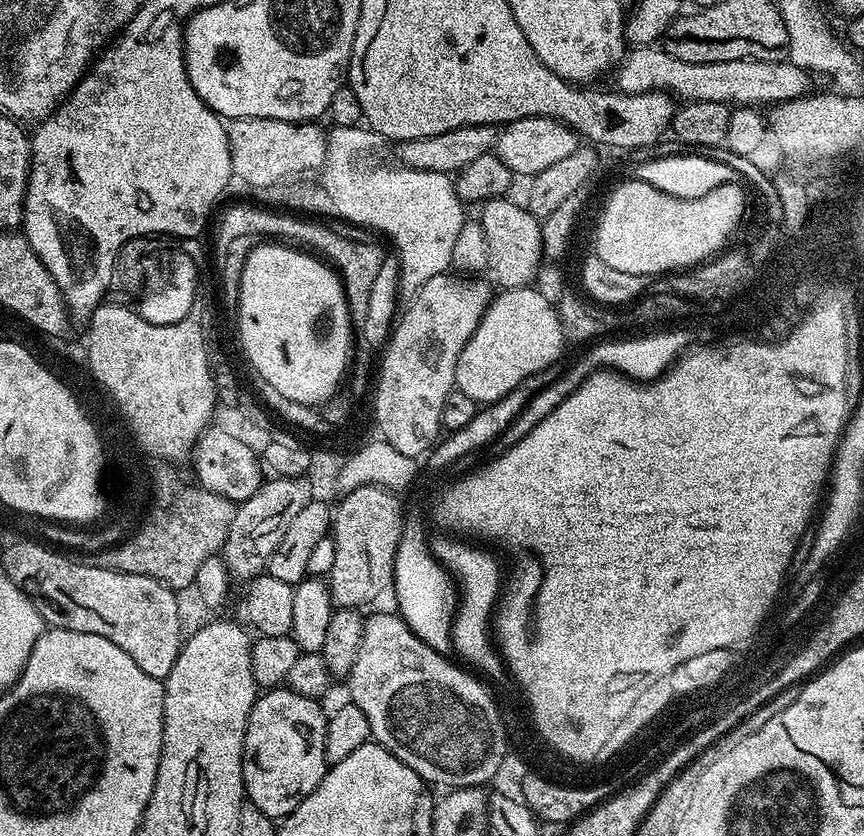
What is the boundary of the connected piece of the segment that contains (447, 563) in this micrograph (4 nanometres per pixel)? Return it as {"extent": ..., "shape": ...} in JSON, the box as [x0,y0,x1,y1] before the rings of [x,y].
{"extent":[427,532,506,681],"shape":[[[440,532],[434,533],[433,536],[431,533],[427,537],[427,542],[430,554],[447,570],[458,589],[456,617],[452,620],[452,648],[454,652],[461,656],[459,659],[469,669],[475,670],[477,673],[485,672],[485,674],[480,674],[487,677],[489,681],[491,681],[490,679],[502,679],[503,676],[506,676],[506,665],[490,635],[494,609],[497,607],[502,591],[501,557],[495,551],[476,542],[463,544],[460,540],[444,540],[444,536]]]}

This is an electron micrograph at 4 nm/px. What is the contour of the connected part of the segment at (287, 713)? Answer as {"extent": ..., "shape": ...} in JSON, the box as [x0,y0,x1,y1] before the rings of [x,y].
{"extent":[242,686,330,818],"shape":[[[286,686],[269,688],[261,691],[256,697],[254,706],[250,710],[250,718],[246,722],[246,738],[244,739],[244,757],[242,758],[242,778],[244,779],[244,794],[247,803],[254,805],[262,814],[273,818],[283,818],[289,816],[304,799],[322,782],[324,773],[328,771],[330,765],[326,758],[326,726],[328,725],[329,713],[324,712],[323,703],[314,698],[306,698],[306,694],[298,694]]]}

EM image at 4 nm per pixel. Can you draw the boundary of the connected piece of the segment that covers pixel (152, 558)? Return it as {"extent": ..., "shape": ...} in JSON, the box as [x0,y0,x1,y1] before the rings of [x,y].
{"extent":[94,463,236,590],"shape":[[[161,463],[160,468],[160,489],[155,489],[154,504],[156,509],[147,513],[146,519],[136,528],[132,535],[125,537],[119,544],[104,551],[95,553],[94,562],[99,568],[118,570],[122,574],[142,574],[162,582],[170,589],[181,590],[180,588],[191,589],[196,582],[196,575],[202,562],[206,558],[217,555],[223,549],[226,542],[226,534],[230,534],[230,522],[234,522],[236,504],[227,500],[222,494],[214,494],[210,490],[197,486],[195,483],[187,484],[180,477],[179,467],[171,463]]]}

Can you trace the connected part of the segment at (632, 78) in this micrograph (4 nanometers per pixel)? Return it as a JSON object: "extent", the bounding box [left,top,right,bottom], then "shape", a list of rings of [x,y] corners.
{"extent":[615,46,810,106],"shape":[[[660,46],[633,47],[615,69],[615,76],[615,87],[627,96],[666,92],[684,102],[722,102],[729,106],[765,106],[782,100],[795,100],[809,91],[810,80],[805,68],[787,59],[682,62],[682,58],[674,58]]]}

